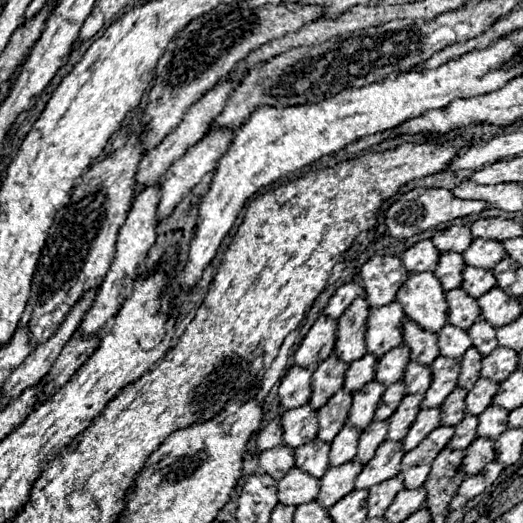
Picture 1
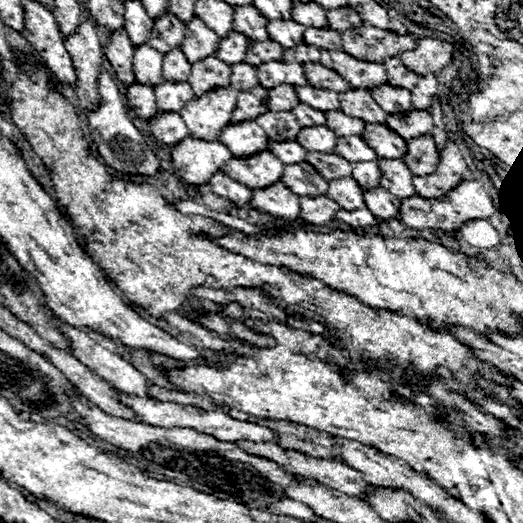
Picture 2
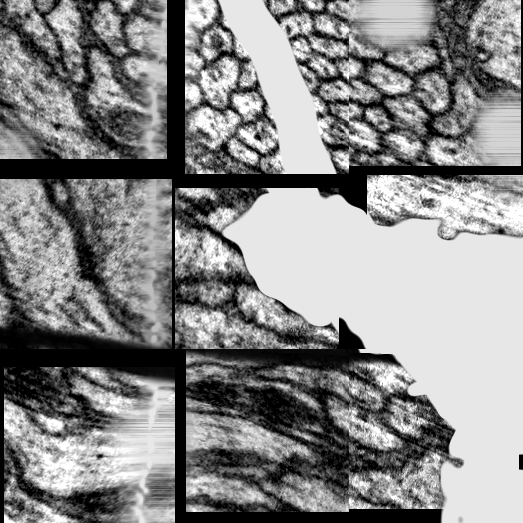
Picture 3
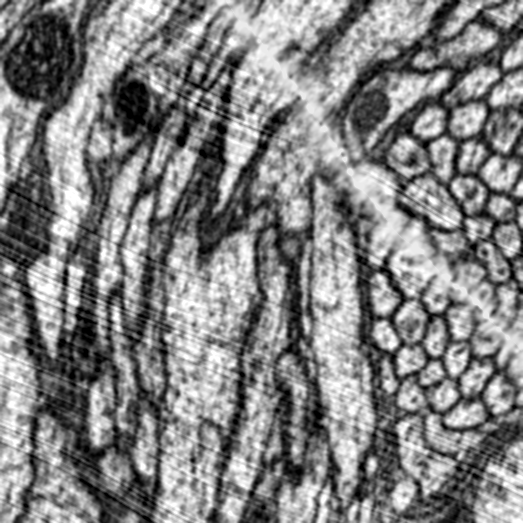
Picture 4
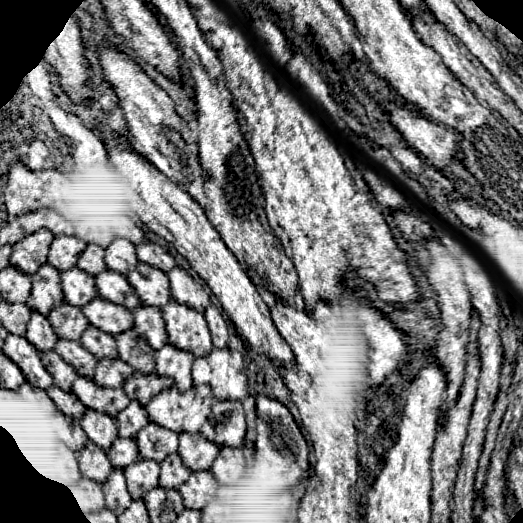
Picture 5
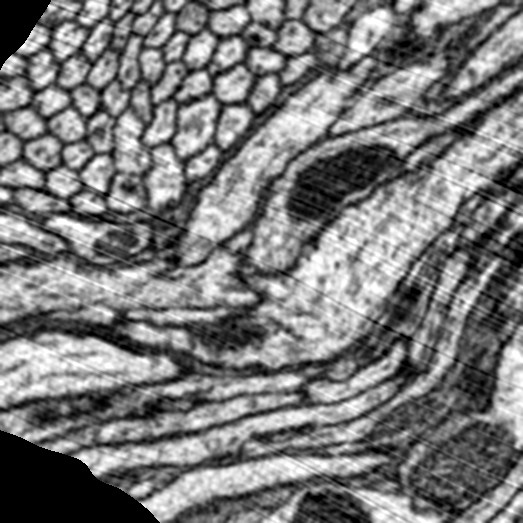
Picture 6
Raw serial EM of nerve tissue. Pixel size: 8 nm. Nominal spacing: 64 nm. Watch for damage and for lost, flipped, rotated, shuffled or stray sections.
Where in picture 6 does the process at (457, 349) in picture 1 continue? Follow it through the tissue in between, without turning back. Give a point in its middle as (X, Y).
(114, 98)

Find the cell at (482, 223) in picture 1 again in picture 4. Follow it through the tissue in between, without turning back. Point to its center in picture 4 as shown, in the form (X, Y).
(477, 82)

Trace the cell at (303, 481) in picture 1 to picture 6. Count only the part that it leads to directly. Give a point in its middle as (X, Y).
(265, 10)

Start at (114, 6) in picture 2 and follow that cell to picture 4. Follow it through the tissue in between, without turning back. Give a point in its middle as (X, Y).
(517, 54)

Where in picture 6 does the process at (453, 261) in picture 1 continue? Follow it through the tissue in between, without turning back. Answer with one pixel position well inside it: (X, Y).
(97, 174)

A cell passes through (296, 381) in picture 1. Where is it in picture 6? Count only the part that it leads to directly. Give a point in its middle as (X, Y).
(266, 90)

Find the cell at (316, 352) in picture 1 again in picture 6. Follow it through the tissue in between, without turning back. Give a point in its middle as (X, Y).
(233, 121)

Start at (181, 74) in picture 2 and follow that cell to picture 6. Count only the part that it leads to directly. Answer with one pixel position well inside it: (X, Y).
(76, 156)

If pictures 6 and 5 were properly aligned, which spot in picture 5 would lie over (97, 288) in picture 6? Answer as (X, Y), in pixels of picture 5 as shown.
(337, 476)

